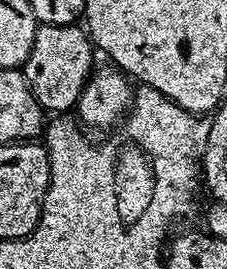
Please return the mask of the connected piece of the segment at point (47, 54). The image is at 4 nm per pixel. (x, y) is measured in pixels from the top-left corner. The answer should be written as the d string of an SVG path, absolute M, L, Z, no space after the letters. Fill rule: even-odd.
M40 23L37 26L30 57L24 62L22 70L38 105L45 112L68 113L79 104L80 94L94 74L92 55L94 44L83 26L71 23Z

